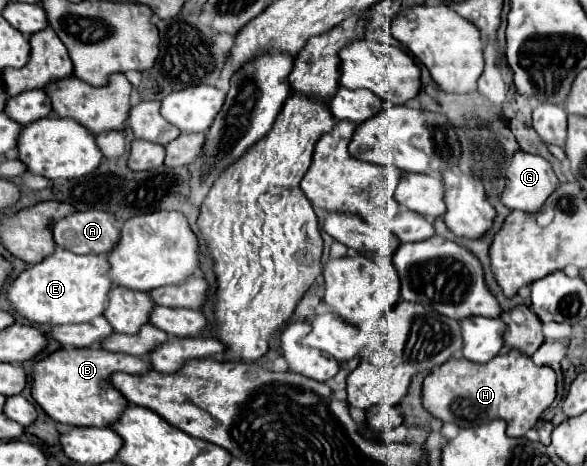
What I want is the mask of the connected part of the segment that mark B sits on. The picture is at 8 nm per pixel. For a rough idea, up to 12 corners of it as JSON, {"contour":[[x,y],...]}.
{"contour":[[101,347],[35,365],[33,399],[57,423],[111,427],[129,401],[117,371],[143,357]]}

